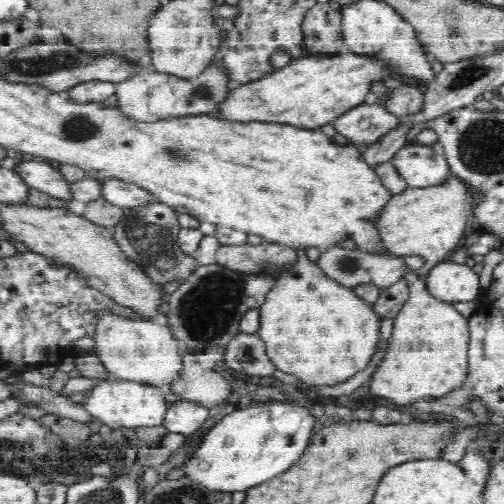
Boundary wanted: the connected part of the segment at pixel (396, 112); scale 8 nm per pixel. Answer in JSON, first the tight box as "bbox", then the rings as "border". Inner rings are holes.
{"bbox":[386,85,426,121],"border":[[[402,85],[394,88],[392,100],[386,104],[386,108],[400,121],[404,116],[416,116],[424,112],[426,106],[426,92],[423,87]]]}

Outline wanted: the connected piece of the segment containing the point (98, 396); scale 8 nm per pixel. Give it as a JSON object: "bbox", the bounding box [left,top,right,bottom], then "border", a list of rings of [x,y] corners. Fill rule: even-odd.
{"bbox":[83,379,169,429],"border":[[[119,379],[97,382],[84,399],[83,403],[88,412],[96,415],[103,424],[112,429],[118,427],[154,428],[164,424],[165,414],[169,403],[164,399],[165,391],[153,386],[144,386],[132,381]]]}

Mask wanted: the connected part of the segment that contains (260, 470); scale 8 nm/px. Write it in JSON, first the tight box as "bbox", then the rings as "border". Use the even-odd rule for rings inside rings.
{"bbox":[185,400,315,491],"border":[[[271,400],[236,408],[205,435],[202,446],[186,462],[185,474],[210,489],[246,491],[295,466],[315,431],[315,414],[296,402]]]}

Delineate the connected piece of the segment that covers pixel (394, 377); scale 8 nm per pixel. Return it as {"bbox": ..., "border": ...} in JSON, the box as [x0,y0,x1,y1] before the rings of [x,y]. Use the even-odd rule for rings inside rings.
{"bbox":[370,273,470,404],"border":[[[415,273],[404,274],[412,285],[412,294],[402,310],[394,318],[394,330],[389,339],[384,362],[378,365],[376,374],[370,378],[371,394],[392,398],[398,404],[413,404],[420,398],[434,398],[460,390],[470,376],[469,320],[454,308],[453,303],[436,298]],[[406,374],[414,380],[404,380]],[[398,382],[420,382],[420,384],[398,384]]]}

